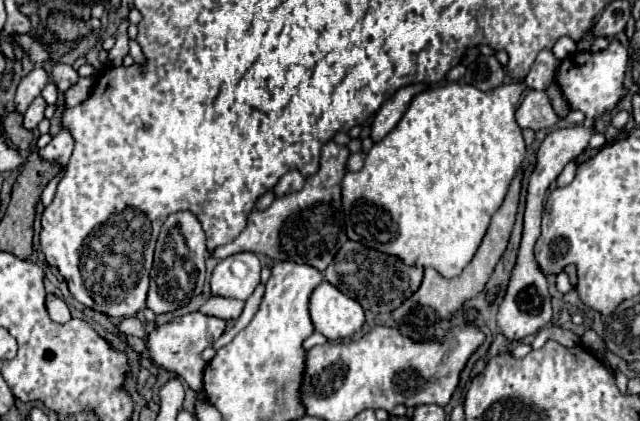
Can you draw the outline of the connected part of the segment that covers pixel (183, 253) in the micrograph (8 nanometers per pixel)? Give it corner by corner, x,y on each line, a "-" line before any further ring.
176,212
170,214
164,222
156,252
154,252
154,266
150,272
150,292
148,292
148,308
152,308
156,314
172,312
176,308
182,308
190,302
192,296
198,296
204,286
204,274
206,266
204,260
208,258
206,250
206,234
198,222
198,218
192,212

